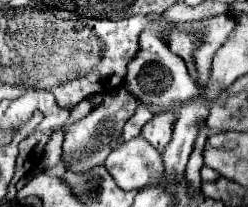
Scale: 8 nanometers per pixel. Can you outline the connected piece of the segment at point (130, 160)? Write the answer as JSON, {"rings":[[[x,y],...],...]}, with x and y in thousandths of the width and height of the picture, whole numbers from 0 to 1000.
{"rings":[[[573,657],[460,715],[419,802],[500,918],[573,918],[597,879],[637,870],[661,841],[645,734],[621,725]]]}

